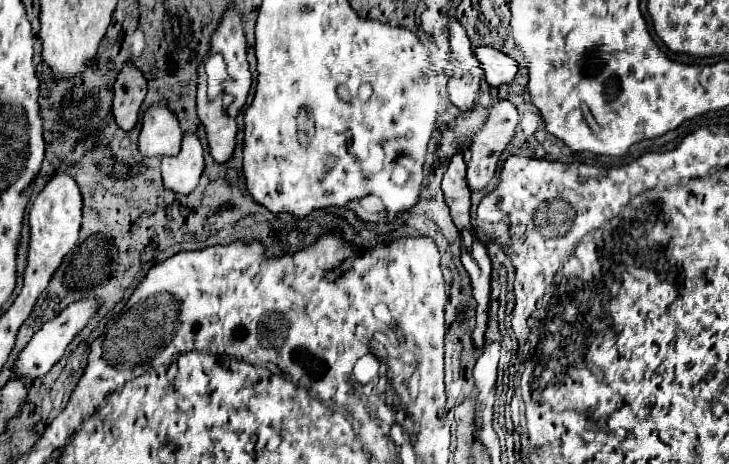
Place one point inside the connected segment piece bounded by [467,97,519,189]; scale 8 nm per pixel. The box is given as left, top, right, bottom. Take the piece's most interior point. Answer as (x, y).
(488, 144)

